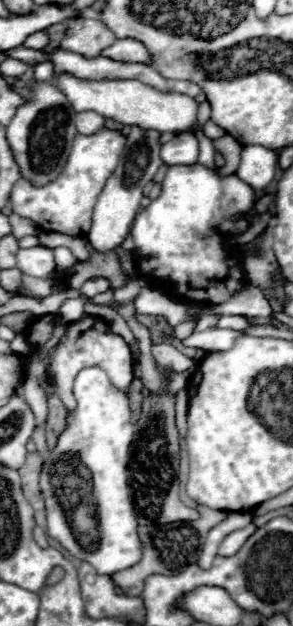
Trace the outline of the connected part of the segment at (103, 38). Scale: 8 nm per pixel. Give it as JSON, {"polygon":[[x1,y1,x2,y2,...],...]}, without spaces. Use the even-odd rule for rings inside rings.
{"polygon":[[78,17,66,23,66,35,60,47,72,53,82,53,84,57,98,57,102,49,110,47,114,41,114,33,110,33,100,19]]}

